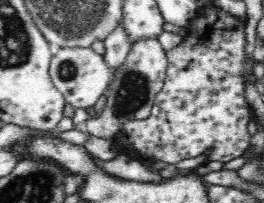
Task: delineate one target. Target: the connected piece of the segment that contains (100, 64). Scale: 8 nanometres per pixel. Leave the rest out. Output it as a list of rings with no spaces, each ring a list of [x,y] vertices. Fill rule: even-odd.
[[[64,47],[52,56],[50,63],[50,79],[63,94],[66,103],[75,109],[93,107],[101,95],[106,93],[112,81],[113,71],[101,55],[92,47]]]

